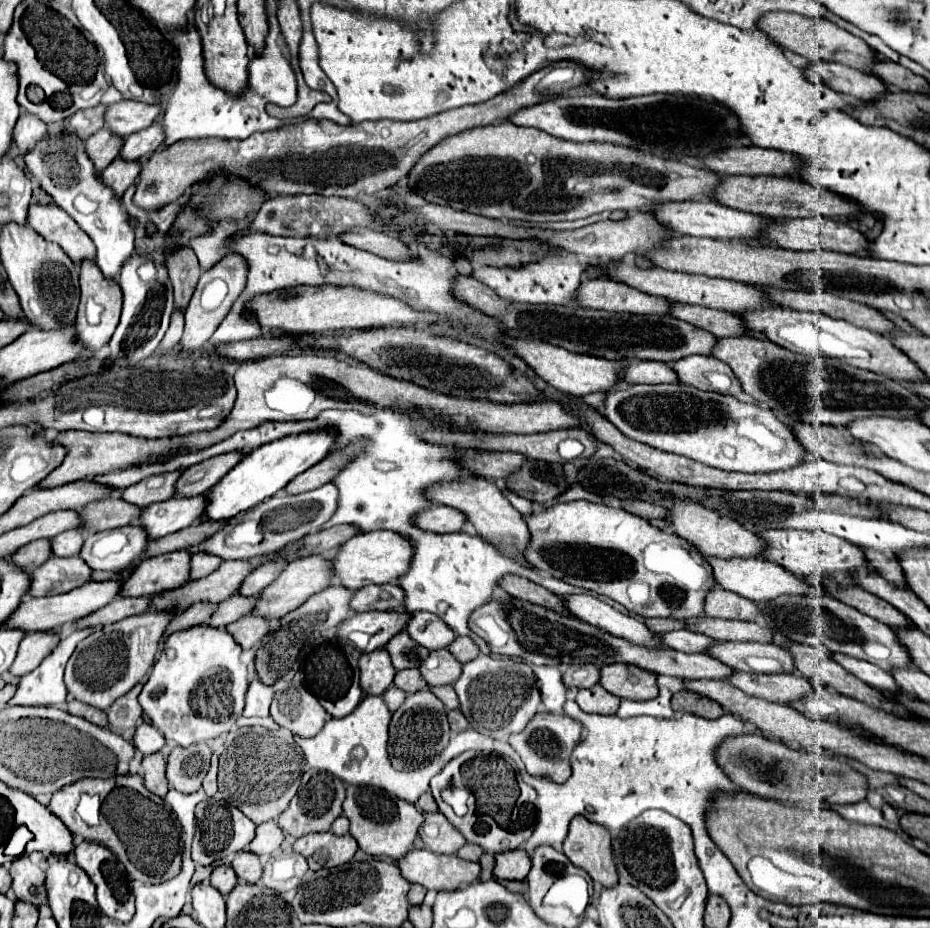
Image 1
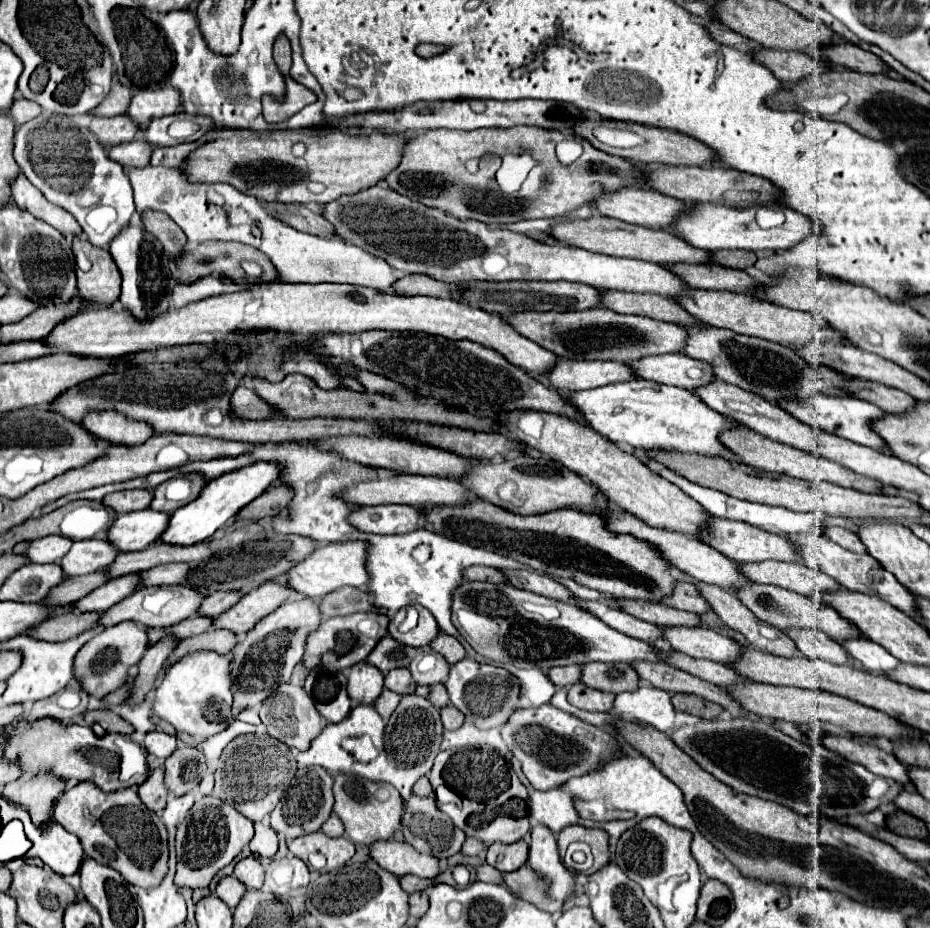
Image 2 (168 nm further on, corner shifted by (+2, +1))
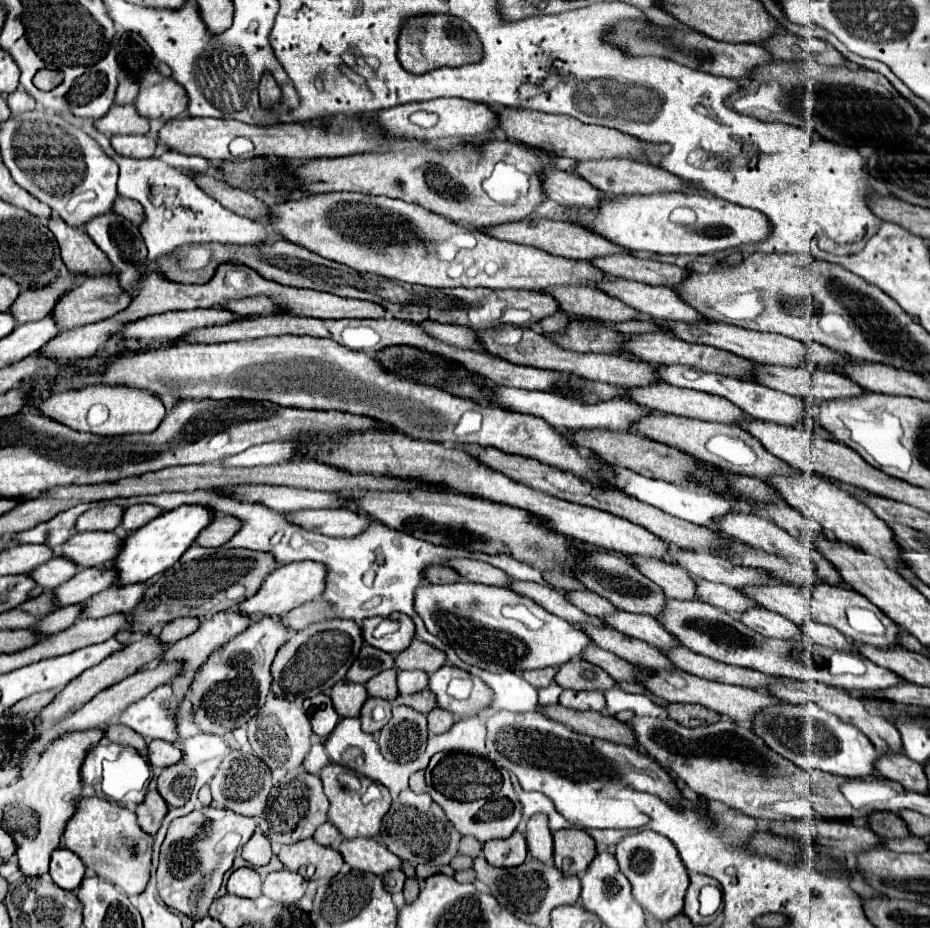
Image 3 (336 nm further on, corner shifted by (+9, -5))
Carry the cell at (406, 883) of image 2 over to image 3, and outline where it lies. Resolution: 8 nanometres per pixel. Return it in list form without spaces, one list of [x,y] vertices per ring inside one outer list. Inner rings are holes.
[[[391,870],[389,874],[383,876],[383,886],[395,894],[395,892],[401,892],[403,890],[403,884],[405,884],[405,874],[401,870]]]

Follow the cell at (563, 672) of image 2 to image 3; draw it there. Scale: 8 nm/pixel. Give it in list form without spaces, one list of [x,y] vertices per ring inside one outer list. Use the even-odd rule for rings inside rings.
[[[541,668],[541,670],[525,670],[523,672],[523,678],[533,684],[535,688],[547,688],[553,678],[555,678],[555,672],[557,668]]]

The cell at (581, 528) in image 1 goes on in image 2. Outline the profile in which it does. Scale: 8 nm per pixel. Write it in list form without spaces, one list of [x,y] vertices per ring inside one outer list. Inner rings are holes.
[[[472,500],[468,508],[424,510],[426,522],[438,534],[500,552],[502,556],[510,556],[540,574],[570,578],[616,600],[662,602],[666,596],[672,596],[676,586],[672,564],[654,544],[630,534],[608,530],[608,522],[600,514],[560,508],[546,514],[522,516],[484,500]]]

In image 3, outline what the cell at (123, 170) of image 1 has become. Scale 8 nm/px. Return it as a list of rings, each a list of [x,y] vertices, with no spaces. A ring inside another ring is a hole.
[[[143,134],[143,136],[111,136],[111,146],[123,154],[123,156],[131,156],[131,158],[149,158],[155,152],[155,136],[151,134]]]

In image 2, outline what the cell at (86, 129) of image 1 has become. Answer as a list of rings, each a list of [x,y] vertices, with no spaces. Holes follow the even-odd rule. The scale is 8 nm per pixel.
[[[116,84],[110,94],[104,98],[104,102],[100,106],[96,106],[94,110],[88,112],[90,118],[98,118],[98,116],[104,116],[104,118],[112,118],[112,116],[118,116],[118,114],[124,114],[128,104],[130,104],[130,98],[132,98],[132,92],[128,88],[124,88],[122,84]]]

